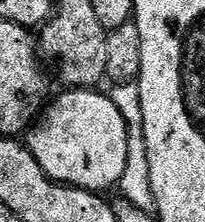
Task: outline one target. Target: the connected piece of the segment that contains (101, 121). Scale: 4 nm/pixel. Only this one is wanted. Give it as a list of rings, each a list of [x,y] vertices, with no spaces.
[[[90,88],[64,90],[54,100],[43,109],[26,136],[28,149],[38,160],[38,165],[59,184],[70,184],[73,188],[86,188],[89,192],[98,193],[103,193],[104,188],[115,189],[126,170],[128,157],[128,127],[122,118],[122,110],[114,106],[111,95],[104,93],[103,96],[100,90]]]

